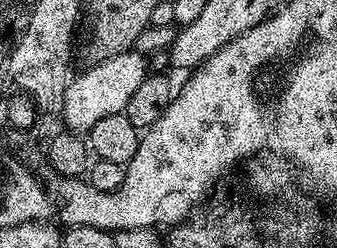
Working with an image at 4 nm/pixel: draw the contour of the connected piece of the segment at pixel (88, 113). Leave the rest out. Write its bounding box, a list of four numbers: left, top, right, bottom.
[61,50,147,134]

